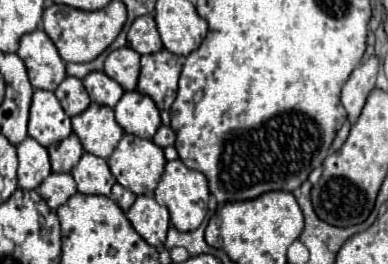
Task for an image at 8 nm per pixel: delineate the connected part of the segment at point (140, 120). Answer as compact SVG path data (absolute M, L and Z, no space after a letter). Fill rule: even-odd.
M126 91L114 107L114 115L118 125L122 125L126 133L142 139L152 139L162 125L156 103L140 91Z

